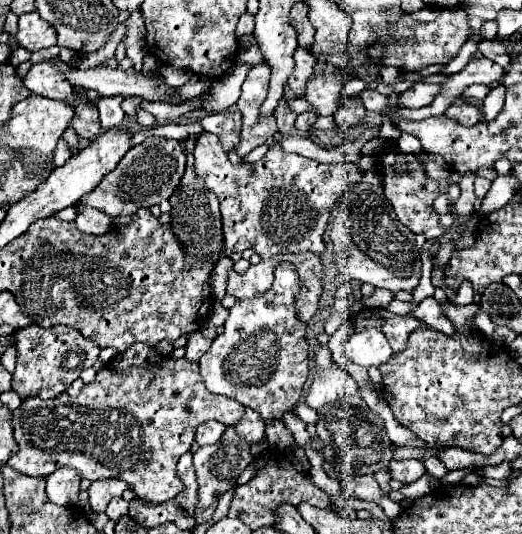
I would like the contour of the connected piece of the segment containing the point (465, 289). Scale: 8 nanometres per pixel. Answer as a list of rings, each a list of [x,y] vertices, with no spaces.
[[[443,268],[443,285],[441,286],[441,288],[446,292],[447,296],[448,296],[448,300],[451,303],[454,303],[456,305],[462,305],[462,306],[466,306],[470,303],[473,302],[473,297],[474,297],[474,291],[473,291],[473,287],[470,283],[470,281],[463,281],[463,283],[461,284],[461,286],[458,289],[457,294],[454,294],[454,292],[447,287],[446,285],[446,268]]]

